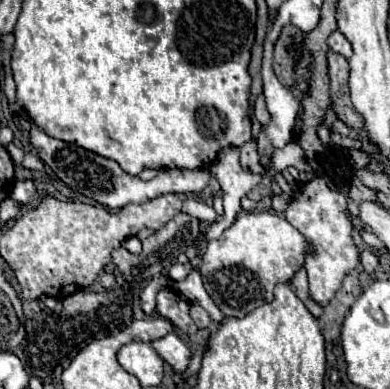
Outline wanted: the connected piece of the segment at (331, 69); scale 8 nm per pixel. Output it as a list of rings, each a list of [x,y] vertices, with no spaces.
[[[332,50],[328,52],[328,76],[330,76],[330,98],[332,98],[330,108],[336,112],[336,116],[342,122],[346,122],[348,126],[354,126],[356,130],[362,130],[364,122],[350,102],[348,60]]]

